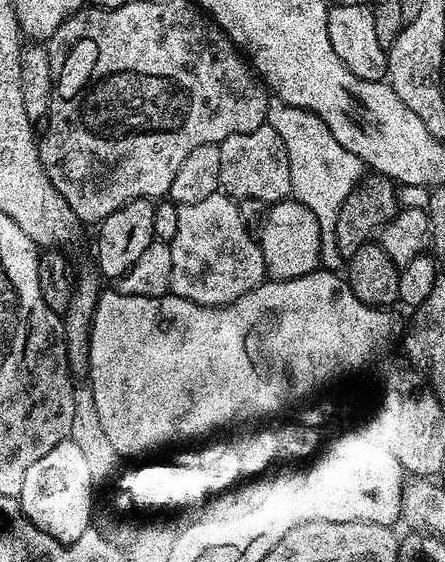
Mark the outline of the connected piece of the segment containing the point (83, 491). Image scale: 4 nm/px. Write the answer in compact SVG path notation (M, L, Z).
M66 439L55 443L47 455L42 455L27 471L20 495L21 509L27 519L39 531L51 535L64 545L75 543L83 531L91 528L95 521L95 486L86 464L86 457L78 444Z

